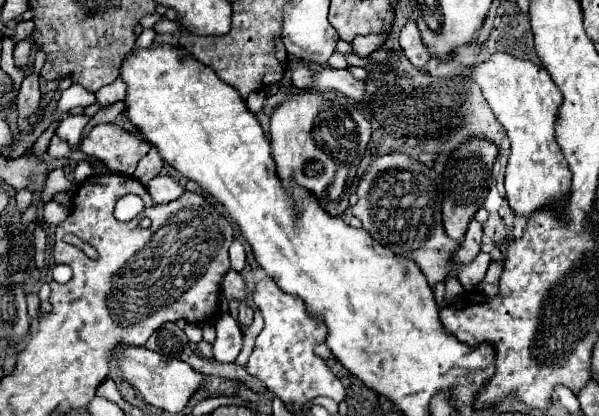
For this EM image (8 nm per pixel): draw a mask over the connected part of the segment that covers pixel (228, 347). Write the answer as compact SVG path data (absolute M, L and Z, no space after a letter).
M222 314L214 326L216 326L214 358L218 362L234 362L242 348L242 330L238 322L230 314Z

